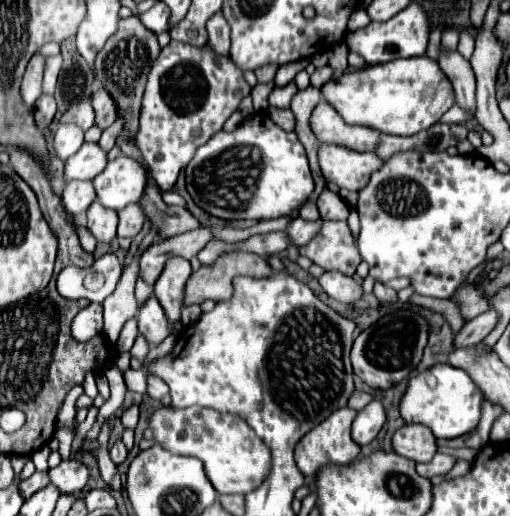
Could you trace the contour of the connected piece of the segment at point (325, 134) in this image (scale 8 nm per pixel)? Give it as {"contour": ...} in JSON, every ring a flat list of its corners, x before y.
{"contour":[[321,101,311,115,311,129,323,143,335,143,353,151,375,151,381,133,363,125,349,125,327,103]]}

